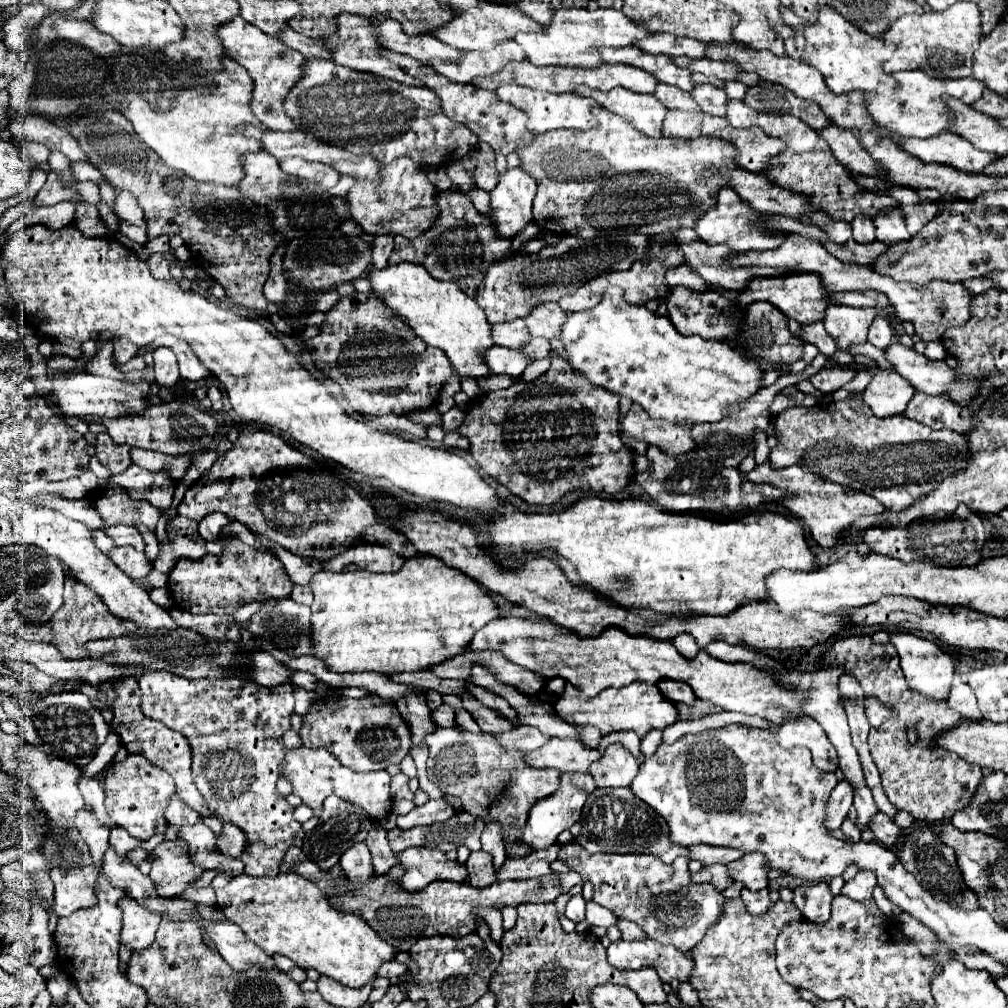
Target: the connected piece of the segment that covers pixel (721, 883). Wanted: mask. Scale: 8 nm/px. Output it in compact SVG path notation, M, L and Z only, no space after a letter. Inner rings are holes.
M711 864L711 866L705 866L701 868L697 874L691 876L691 880L695 884L713 884L719 892L723 892L729 884L733 884L733 880L729 880L727 872L725 872L725 866L723 864Z

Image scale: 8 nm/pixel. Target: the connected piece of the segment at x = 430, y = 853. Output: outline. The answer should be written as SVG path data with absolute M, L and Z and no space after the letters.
M409 848L397 856L401 866L407 870L401 884L413 892L419 892L433 880L449 880L459 884L467 880L467 868L459 862L451 862L445 852L437 848Z

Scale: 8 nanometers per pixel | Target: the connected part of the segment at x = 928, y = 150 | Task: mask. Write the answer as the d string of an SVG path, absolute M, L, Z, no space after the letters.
M947 132L945 136L933 136L933 138L901 138L899 146L909 152L911 156L923 160L923 162L937 162L947 164L963 172L983 172L985 166L997 160L997 154L985 152L975 148L965 138Z

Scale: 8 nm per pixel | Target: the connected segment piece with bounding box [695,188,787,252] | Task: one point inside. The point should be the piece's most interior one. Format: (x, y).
(732, 222)

